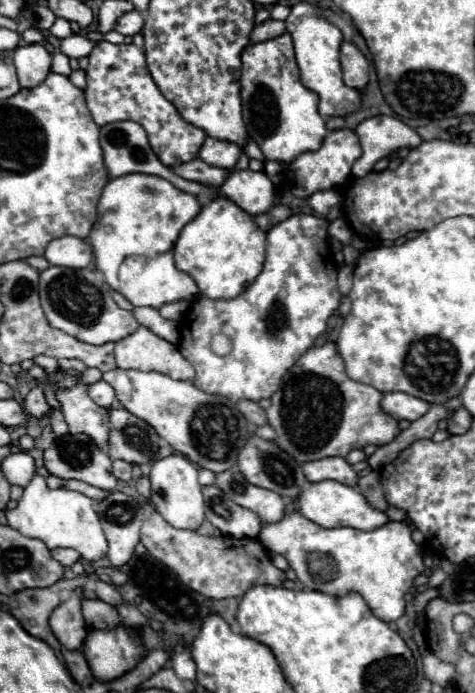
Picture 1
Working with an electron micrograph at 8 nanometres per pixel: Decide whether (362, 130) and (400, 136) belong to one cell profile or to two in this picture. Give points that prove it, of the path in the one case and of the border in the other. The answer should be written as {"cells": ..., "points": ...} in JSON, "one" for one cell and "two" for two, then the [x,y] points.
{"cells":"one","points":[[393,142]]}

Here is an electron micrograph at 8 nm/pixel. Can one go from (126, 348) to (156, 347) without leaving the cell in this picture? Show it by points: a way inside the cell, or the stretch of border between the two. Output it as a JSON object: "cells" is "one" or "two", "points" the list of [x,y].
{"cells":"one","points":[[141,348]]}

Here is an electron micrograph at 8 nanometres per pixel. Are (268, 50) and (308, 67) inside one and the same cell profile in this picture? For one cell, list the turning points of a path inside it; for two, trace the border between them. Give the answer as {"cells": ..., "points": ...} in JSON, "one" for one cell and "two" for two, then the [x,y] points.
{"cells":"two","points":[[286,32],[292,37],[301,83],[307,89],[311,89],[311,91],[319,95],[318,110],[326,118]]}

